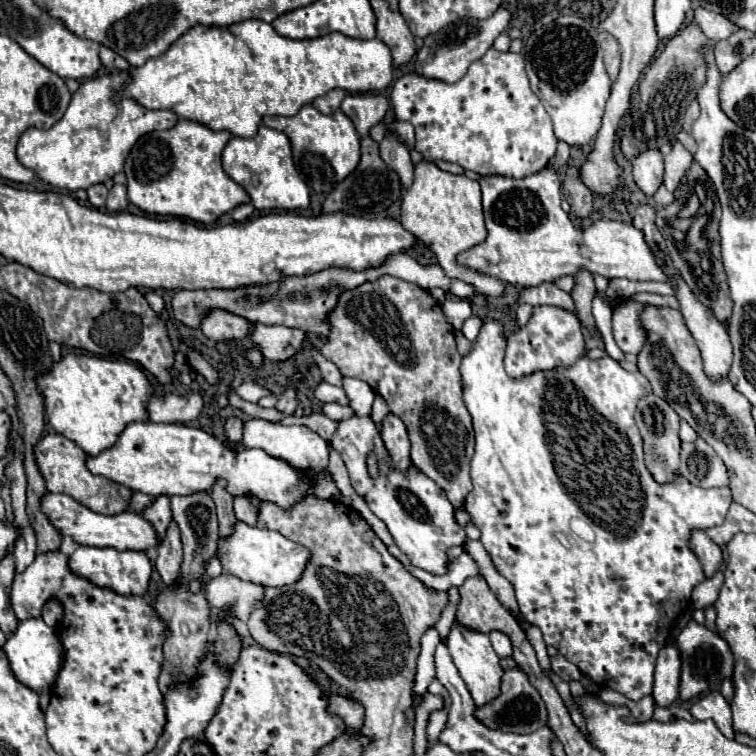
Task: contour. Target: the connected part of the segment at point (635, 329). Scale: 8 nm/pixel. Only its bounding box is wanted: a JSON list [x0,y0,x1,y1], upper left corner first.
[612,302,646,354]

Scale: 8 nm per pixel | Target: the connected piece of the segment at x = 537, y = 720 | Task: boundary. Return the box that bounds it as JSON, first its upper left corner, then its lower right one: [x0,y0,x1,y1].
[474,668,548,734]

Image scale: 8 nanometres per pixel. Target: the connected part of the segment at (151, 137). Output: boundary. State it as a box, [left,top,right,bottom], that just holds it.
[124,120,250,224]

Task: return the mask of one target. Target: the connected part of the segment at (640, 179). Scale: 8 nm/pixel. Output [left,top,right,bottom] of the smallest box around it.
[632,150,664,196]

